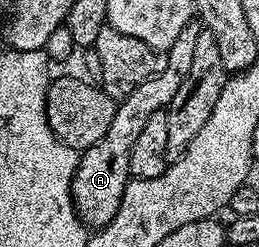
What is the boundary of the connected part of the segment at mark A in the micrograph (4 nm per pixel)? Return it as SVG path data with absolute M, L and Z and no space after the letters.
M192 19L188 22L184 31L176 35L176 43L172 43L172 47L165 50L164 71L160 71L160 75L156 75L152 80L140 83L140 87L136 87L132 95L117 102L118 110L112 119L112 127L108 127L104 139L100 139L100 143L92 147L81 150L70 194L79 219L91 230L97 231L112 223L112 215L116 215L120 207L126 182L131 180L128 159L132 155L132 143L136 143L136 138L140 136L140 131L144 123L148 123L149 117L163 112L176 95L176 91L180 91L180 83L184 83L188 71L192 71L192 54L196 48L196 39L202 30L203 26L197 20Z

